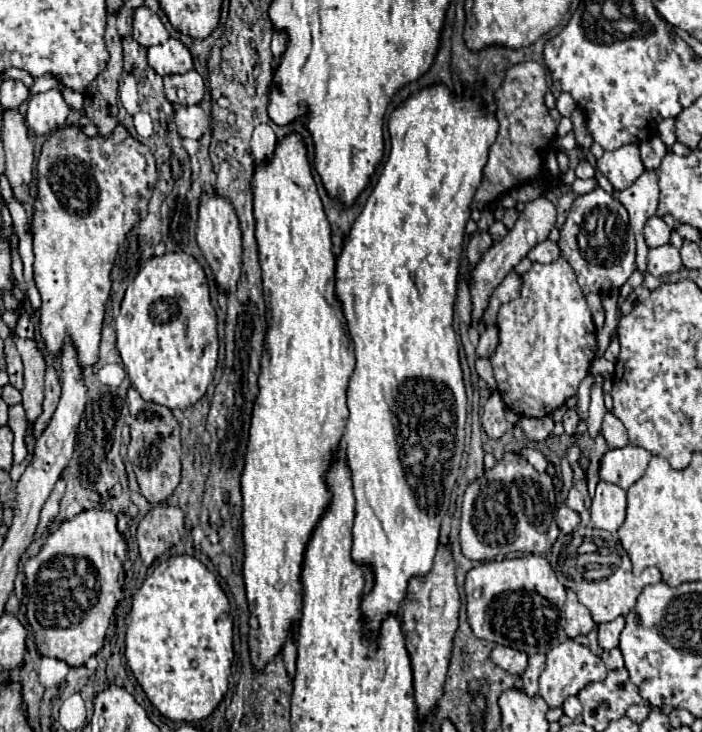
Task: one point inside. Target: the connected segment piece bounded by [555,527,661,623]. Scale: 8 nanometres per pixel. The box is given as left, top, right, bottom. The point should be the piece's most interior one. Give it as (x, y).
(594, 565)

